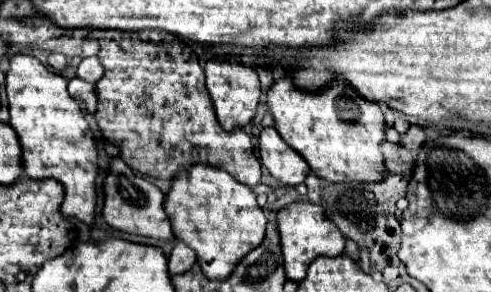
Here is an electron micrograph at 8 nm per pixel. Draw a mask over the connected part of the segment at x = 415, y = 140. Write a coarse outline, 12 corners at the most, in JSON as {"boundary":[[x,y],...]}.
{"boundary":[[411,127],[401,137],[407,149],[419,149],[427,135],[421,127]]}

